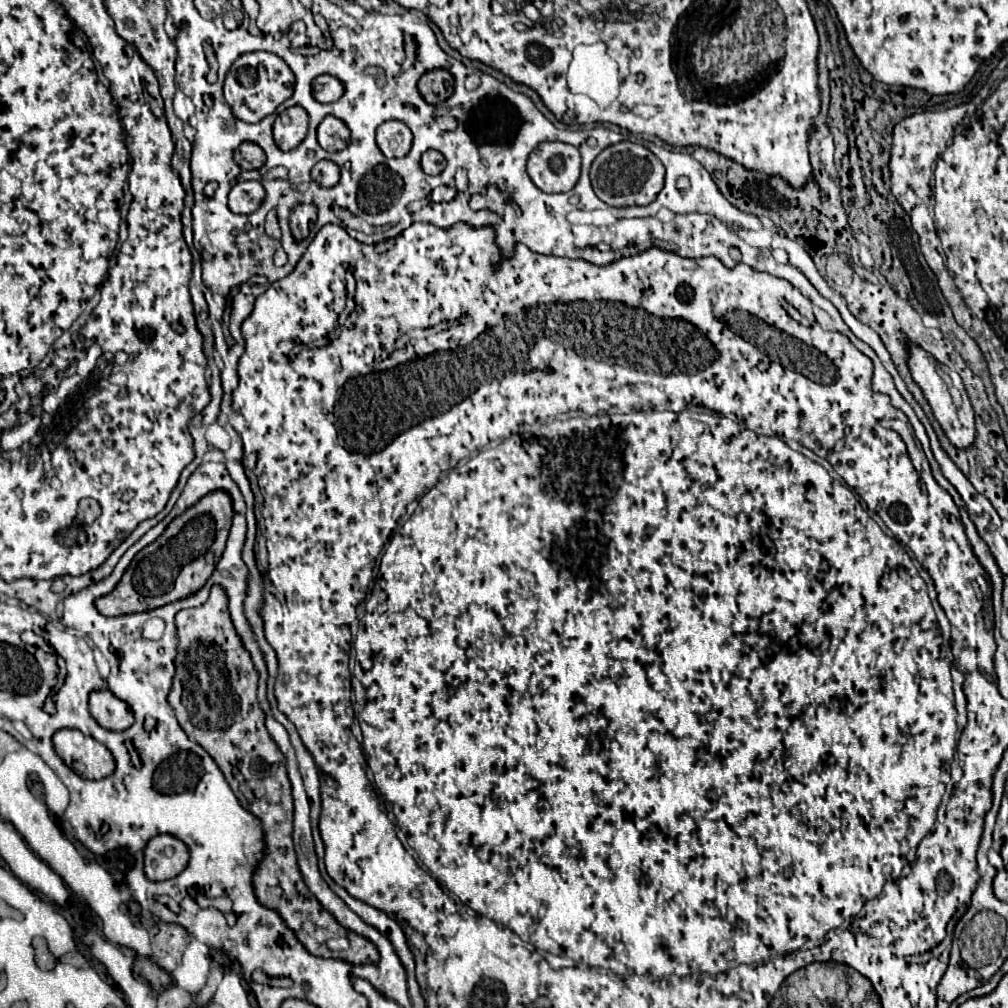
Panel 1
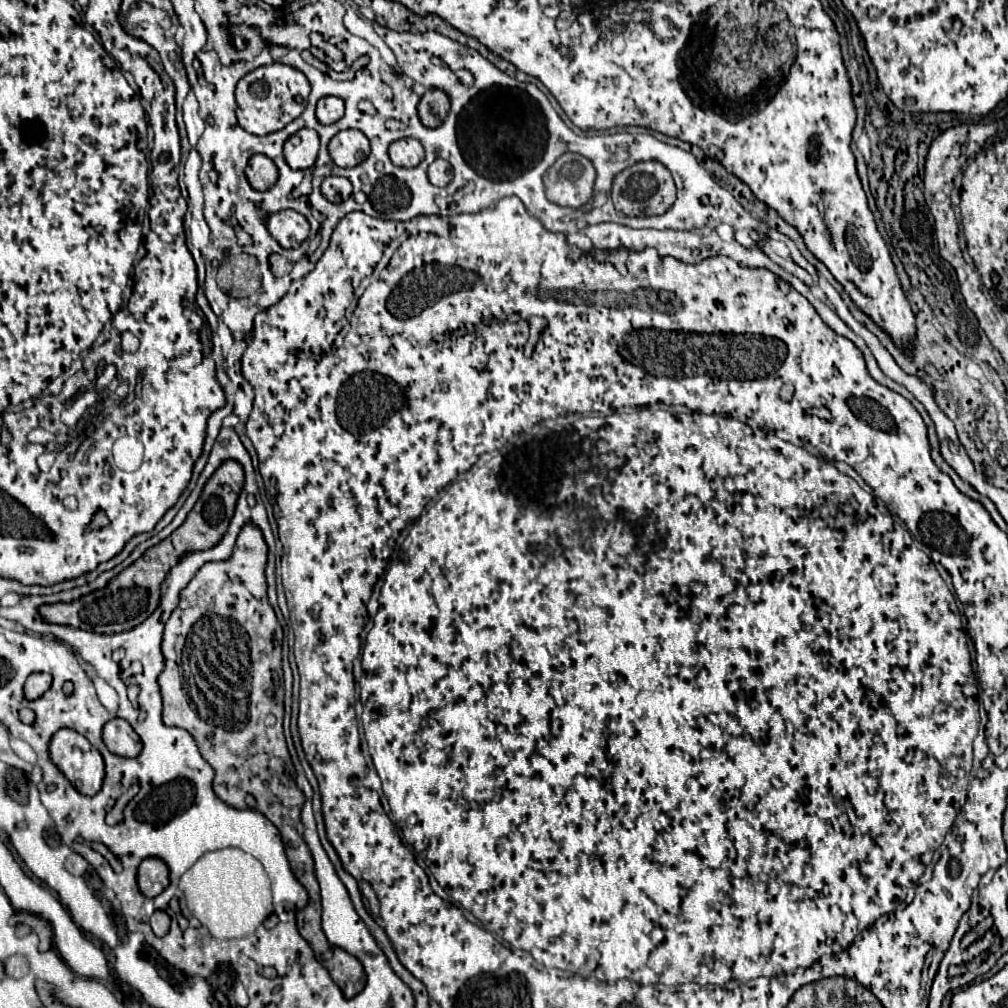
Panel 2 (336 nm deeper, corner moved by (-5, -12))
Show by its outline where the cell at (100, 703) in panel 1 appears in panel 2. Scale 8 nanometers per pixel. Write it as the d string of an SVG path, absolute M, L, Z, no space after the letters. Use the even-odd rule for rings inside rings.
M112 718L104 726L104 744L110 752L126 758L134 758L142 750L140 736L132 730L132 726L122 718Z

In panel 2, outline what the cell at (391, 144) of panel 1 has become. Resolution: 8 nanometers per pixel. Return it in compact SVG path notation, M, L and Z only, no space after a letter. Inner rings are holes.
M402 138L390 144L390 160L402 168L414 168L424 158L424 148L416 138Z

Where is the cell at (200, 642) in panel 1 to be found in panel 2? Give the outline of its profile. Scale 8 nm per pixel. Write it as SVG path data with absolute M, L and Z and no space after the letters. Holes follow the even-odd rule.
M246 524L246 528L242 528L236 540L232 558L224 562L204 564L198 570L198 574L192 578L192 582L182 590L180 604L172 612L170 620L166 622L164 640L162 640L162 654L166 658L166 666L158 678L162 702L164 702L162 720L166 726L184 728L194 736L204 760L216 772L214 792L220 800L224 800L232 808L242 810L246 808L246 802L244 802L246 796L252 794L256 798L256 810L262 812L280 830L286 856L290 860L290 868L294 870L296 878L308 892L308 904L296 914L298 932L310 944L316 958L328 968L332 980L342 988L344 996L352 998L358 992L362 992L362 988L366 986L364 968L352 954L348 954L338 946L332 946L326 940L320 926L322 908L320 908L318 882L314 878L314 860L304 838L296 832L296 822L300 820L304 794L298 790L294 782L294 768L292 768L292 760L290 760L284 732L282 732L282 714L284 714L282 662L280 662L282 628L266 596L266 576L264 576L266 554L268 554L268 548L266 548L266 542L262 540L262 532L258 532L258 528L254 528L252 524ZM204 618L206 622L202 622ZM214 618L220 618L222 622L214 626ZM268 718L274 718L272 724L268 722Z

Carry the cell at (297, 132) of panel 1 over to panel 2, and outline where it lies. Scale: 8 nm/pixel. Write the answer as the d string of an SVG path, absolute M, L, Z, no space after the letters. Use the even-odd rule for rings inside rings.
M302 128L292 134L284 144L284 158L292 170L306 170L314 166L318 156L318 134L316 130Z

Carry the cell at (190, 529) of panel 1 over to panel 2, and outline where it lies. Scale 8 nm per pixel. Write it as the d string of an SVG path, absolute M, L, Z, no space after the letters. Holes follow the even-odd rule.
M226 460L214 476L208 480L208 484L202 490L200 500L184 520L184 524L174 530L166 540L152 546L144 552L142 558L138 558L130 568L122 570L104 590L90 592L82 596L76 602L70 604L46 604L40 608L40 614L46 622L52 624L68 624L80 630L90 630L98 634L116 634L132 630L134 626L142 624L160 604L160 586L166 580L168 572L180 562L184 554L200 552L216 546L224 534L228 532L230 520L234 516L234 508L238 502L238 496L244 488L244 472L242 466L234 460Z

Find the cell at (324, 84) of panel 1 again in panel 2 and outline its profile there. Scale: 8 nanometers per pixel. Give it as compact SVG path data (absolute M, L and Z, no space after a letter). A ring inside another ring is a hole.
M324 96L318 100L316 118L320 124L334 124L344 116L344 100L336 96Z

